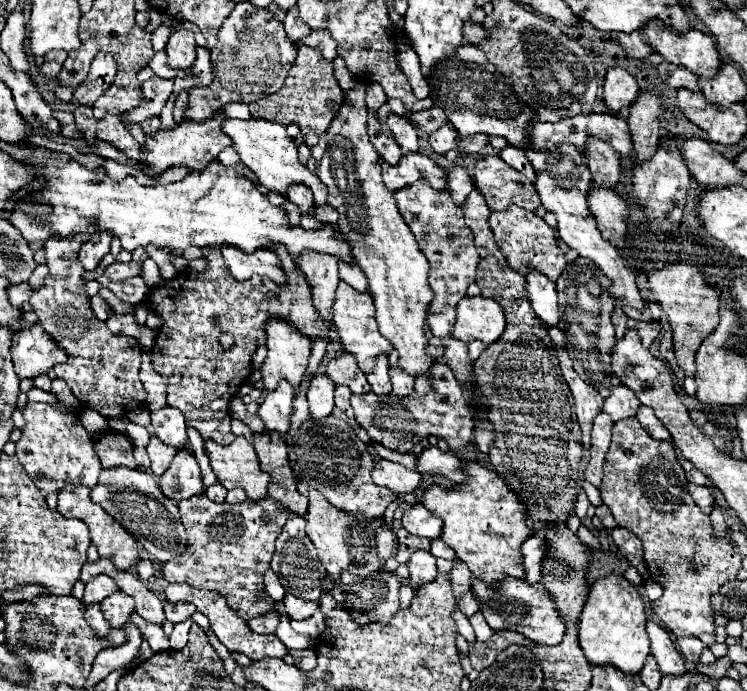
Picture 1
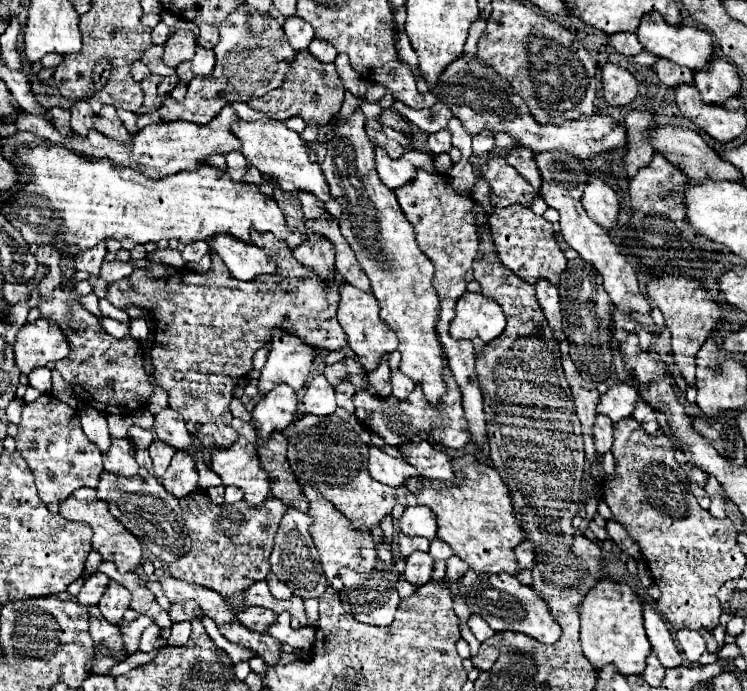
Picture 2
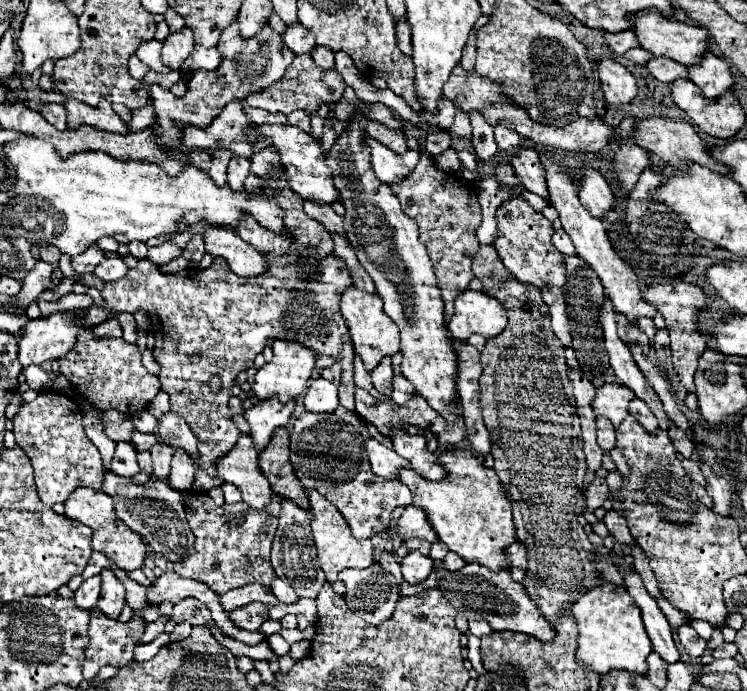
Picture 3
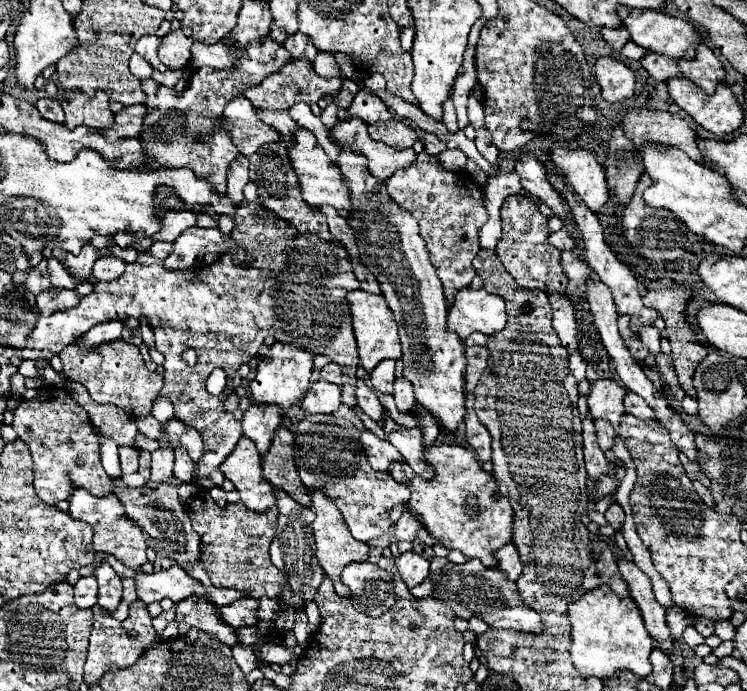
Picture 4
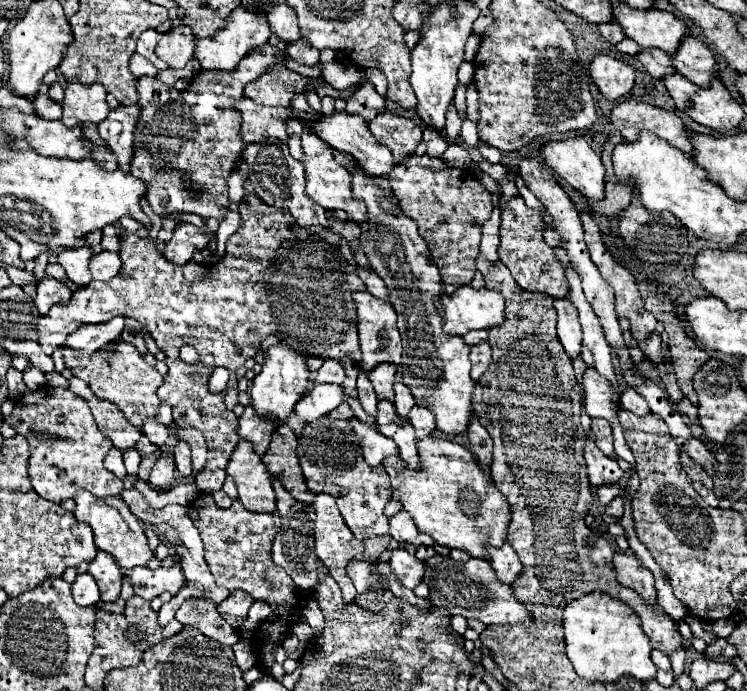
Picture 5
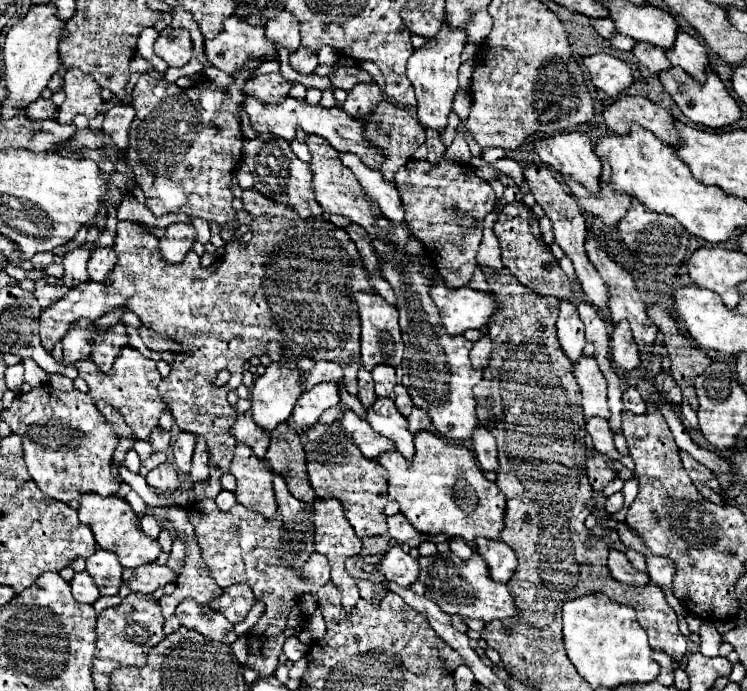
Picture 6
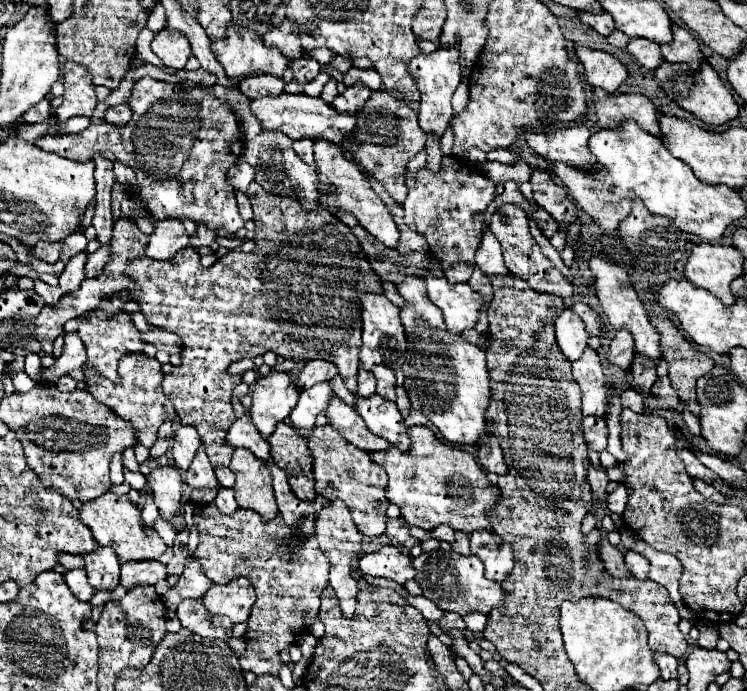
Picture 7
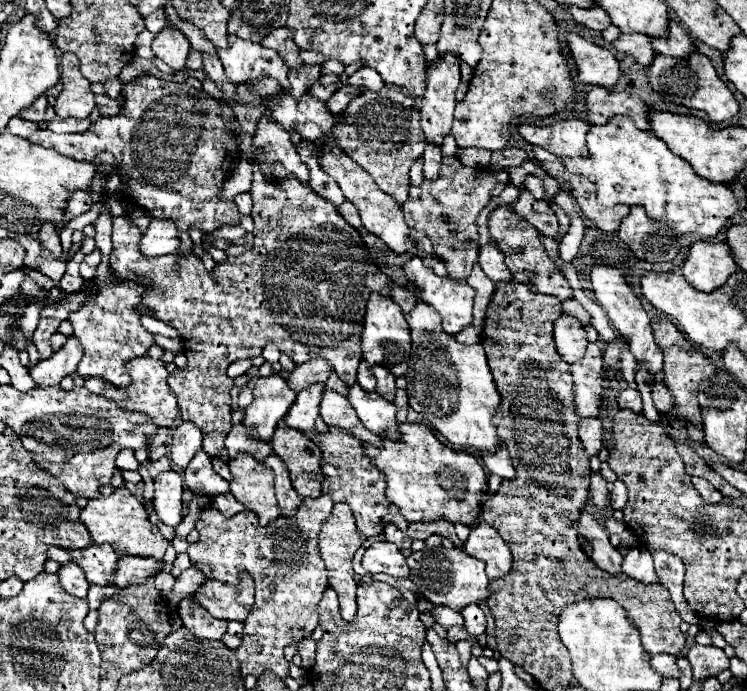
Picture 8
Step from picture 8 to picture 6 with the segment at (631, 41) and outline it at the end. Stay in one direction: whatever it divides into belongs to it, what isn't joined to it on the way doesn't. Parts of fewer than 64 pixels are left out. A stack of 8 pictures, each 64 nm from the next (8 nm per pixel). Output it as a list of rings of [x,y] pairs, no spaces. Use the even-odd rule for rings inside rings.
[[[636,42],[632,54],[652,72],[652,74],[658,74],[666,68],[670,68],[672,64],[668,62],[668,58],[664,56],[664,50],[662,48],[656,48],[652,44],[642,44],[642,42]]]

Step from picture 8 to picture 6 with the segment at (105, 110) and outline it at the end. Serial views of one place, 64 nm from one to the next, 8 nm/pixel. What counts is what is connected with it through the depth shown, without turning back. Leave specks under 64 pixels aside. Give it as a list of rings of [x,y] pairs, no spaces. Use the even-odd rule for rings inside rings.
[[[118,104],[106,112],[102,128],[114,138],[114,142],[118,144],[118,150],[122,150],[128,142],[128,128],[130,128],[130,122],[134,120],[134,114],[136,112],[130,104]]]

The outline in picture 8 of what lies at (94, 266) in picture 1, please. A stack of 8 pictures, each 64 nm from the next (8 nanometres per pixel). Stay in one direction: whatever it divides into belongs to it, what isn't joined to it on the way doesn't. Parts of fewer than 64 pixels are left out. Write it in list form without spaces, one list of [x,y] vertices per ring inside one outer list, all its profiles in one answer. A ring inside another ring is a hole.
[[[76,252],[72,256],[72,260],[66,264],[66,274],[60,280],[60,290],[62,292],[72,294],[72,292],[78,292],[78,290],[84,288],[84,278],[80,276],[80,270],[78,270],[82,258],[84,258],[84,254],[82,252]]]

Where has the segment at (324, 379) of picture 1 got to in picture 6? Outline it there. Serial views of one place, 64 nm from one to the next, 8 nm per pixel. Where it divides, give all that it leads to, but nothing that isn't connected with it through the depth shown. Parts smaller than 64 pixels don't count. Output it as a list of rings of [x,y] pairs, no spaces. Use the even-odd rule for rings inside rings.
[[[324,382],[324,384],[316,384],[312,390],[302,392],[302,396],[298,398],[292,418],[298,426],[306,426],[310,428],[312,424],[316,424],[318,416],[326,410],[340,404],[338,398],[338,384],[336,382]]]

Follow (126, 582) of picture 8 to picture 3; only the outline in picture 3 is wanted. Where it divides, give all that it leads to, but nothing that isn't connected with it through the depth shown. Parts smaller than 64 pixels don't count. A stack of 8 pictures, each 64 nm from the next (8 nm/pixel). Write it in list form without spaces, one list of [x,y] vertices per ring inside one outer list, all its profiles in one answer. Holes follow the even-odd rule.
[[[168,570],[164,572],[162,576],[158,576],[150,586],[146,586],[146,598],[150,604],[160,604],[162,600],[168,600],[172,604],[188,598],[188,596],[194,596],[198,598],[200,602],[204,602],[210,612],[212,612],[212,618],[216,622],[216,626],[230,638],[234,640],[240,640],[244,644],[258,644],[260,640],[264,640],[264,636],[256,630],[256,632],[248,632],[248,630],[238,630],[230,620],[228,620],[228,614],[224,612],[224,608],[220,606],[220,600],[218,600],[218,594],[212,592],[204,582],[198,582],[198,580],[192,580],[192,578],[184,578],[180,574],[176,574],[174,570]]]

